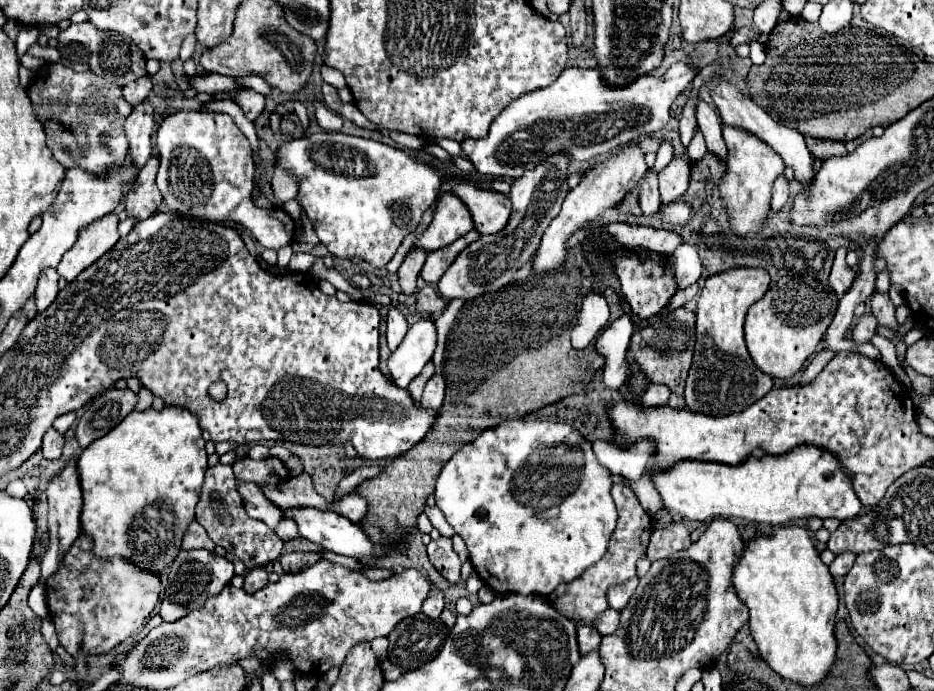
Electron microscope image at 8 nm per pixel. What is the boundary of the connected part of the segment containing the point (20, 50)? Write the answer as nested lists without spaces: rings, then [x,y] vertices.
[[[21,27],[19,35],[17,35],[17,55],[23,57],[27,53],[27,49],[31,45],[37,43],[37,37],[39,37],[39,29],[37,27]]]

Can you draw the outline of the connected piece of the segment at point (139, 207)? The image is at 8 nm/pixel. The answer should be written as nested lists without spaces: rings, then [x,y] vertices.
[[[151,157],[147,165],[139,171],[135,189],[125,195],[125,211],[135,223],[153,215],[161,205],[161,193],[155,187],[155,173],[159,167],[159,159]]]

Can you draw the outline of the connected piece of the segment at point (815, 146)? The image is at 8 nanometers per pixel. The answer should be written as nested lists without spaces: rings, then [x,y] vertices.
[[[805,137],[805,141],[807,141],[809,151],[815,157],[819,157],[821,161],[835,157],[835,155],[847,155],[845,143],[841,143],[841,141],[819,141],[819,139],[809,139],[809,137]]]

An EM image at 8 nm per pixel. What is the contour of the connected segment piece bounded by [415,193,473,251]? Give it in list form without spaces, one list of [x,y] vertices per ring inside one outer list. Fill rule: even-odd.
[[[443,193],[433,211],[433,221],[415,241],[415,247],[421,247],[425,251],[437,251],[463,237],[471,229],[473,223],[467,207],[453,193]]]

